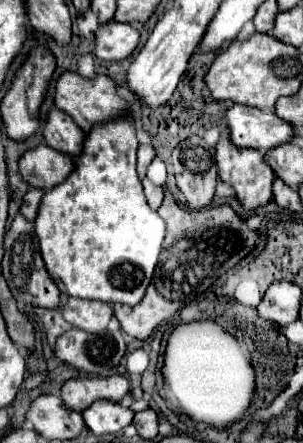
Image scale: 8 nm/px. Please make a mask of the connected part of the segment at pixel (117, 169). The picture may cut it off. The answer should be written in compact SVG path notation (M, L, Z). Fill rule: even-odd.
M130 108L110 122L92 126L84 138L82 152L74 158L74 170L62 184L42 196L36 216L40 252L52 280L62 284L68 296L136 306L152 280L162 250L164 220L148 206L144 198L142 182L136 176L136 150L136 110Z

